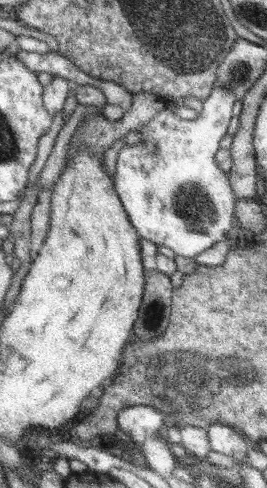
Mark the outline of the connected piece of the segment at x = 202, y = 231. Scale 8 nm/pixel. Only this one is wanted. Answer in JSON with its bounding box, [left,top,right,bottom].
[115,85,236,260]

